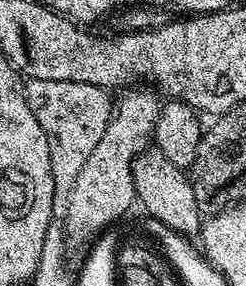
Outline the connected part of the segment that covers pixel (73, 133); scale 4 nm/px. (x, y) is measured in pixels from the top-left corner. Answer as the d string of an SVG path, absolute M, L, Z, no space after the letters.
M28 78L25 85L25 97L48 141L54 188L53 214L55 218L64 218L72 186L75 185L86 156L96 148L113 116L114 100L110 98L109 89L92 86L91 83Z

